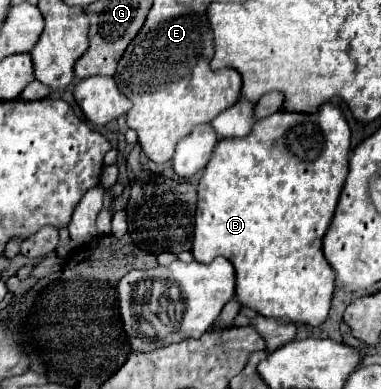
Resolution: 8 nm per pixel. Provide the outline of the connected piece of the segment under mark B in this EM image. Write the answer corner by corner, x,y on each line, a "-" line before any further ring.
326,103
318,113
274,113
254,123
246,137
220,139
198,183
192,255
198,263
226,257
236,269
236,299
262,317
320,325
330,309
334,271
322,255
322,237
334,215
348,175
350,127
338,107

